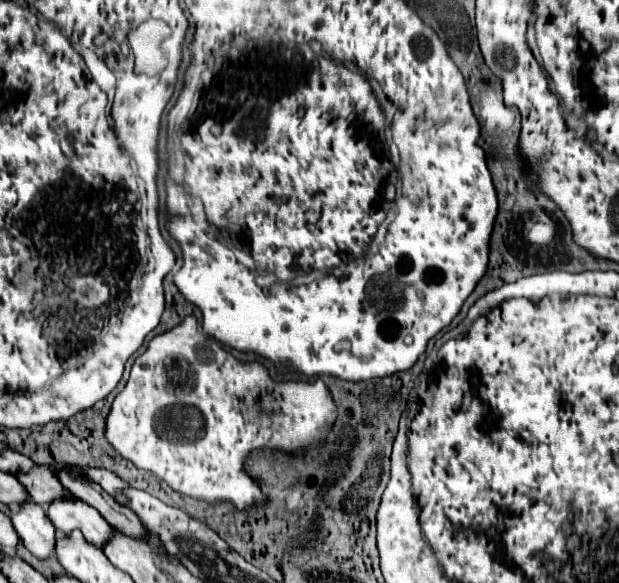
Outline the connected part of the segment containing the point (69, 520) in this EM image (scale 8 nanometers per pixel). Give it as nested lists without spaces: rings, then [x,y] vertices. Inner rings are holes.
[[[72,497],[72,501],[52,501],[52,505],[48,505],[48,517],[58,533],[80,529],[86,541],[94,543],[96,547],[102,547],[104,541],[112,535],[108,521],[104,521],[104,517],[96,513],[96,509],[84,505],[76,497]]]

